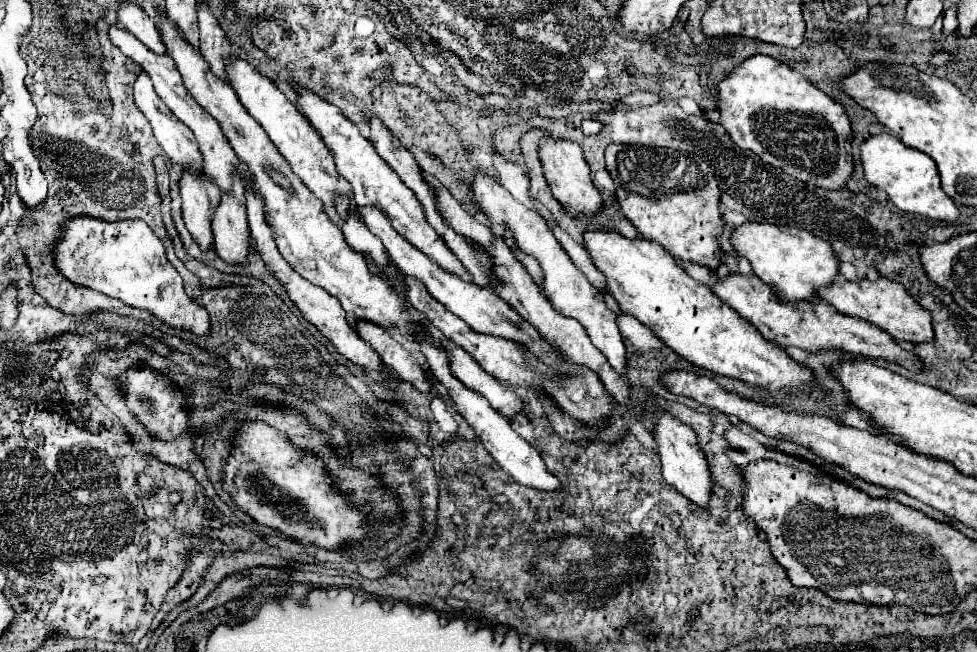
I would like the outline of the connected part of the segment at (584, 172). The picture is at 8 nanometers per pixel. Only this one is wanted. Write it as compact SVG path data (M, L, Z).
M544 136L540 140L540 150L538 150L538 158L542 162L542 170L544 170L544 178L554 194L556 200L560 200L566 210L572 216L584 214L584 216L594 216L600 212L602 208L602 196L600 192L594 188L592 178L590 178L590 168L584 160L582 148L576 142L570 140L562 140L562 138L554 138L554 136Z

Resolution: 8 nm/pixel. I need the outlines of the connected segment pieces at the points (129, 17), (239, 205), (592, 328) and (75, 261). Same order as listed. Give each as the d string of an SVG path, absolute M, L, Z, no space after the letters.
M122 2L118 8L118 22L132 32L142 44L146 44L152 52L156 54L166 54L164 42L160 40L160 34L154 26L154 22L150 20L150 16L138 6L138 4L128 4Z
M234 176L232 194L222 194L214 220L214 250L230 266L246 266L250 250L250 232L246 224L244 184Z
M476 170L470 184L472 184L472 192L474 192L474 202L488 216L488 224L496 232L496 236L502 238L504 224L506 224L510 228L510 232L516 236L518 248L522 252L528 252L536 260L540 260L540 266L544 268L544 290L548 294L552 308L562 312L564 316L576 318L588 330L592 344L608 358L610 366L616 372L624 374L626 372L626 348L622 344L622 336L616 326L616 314L606 308L604 298L596 298L598 290L586 280L586 276L572 264L568 254L560 248L560 244L554 238L552 230L548 228L546 220L538 212L528 210L524 204L514 200L508 190L504 190L492 176L488 176L480 170Z
M86 214L68 216L54 242L54 264L72 284L120 298L134 308L146 308L174 328L186 328L198 336L210 334L206 310L186 296L180 274L168 262L162 242L144 220L108 222Z

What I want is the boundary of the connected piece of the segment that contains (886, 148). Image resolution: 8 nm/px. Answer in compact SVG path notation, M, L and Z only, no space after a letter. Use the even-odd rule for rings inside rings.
M882 132L878 136L866 138L864 144L860 144L860 160L868 184L884 190L890 202L898 210L922 214L932 220L946 220L946 222L954 222L960 216L958 208L944 194L940 186L940 176L938 176L938 168L934 166L934 160L924 156L922 152L908 150L908 146L900 144L896 136Z

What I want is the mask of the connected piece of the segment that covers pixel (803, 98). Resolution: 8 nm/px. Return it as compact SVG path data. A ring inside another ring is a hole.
M750 56L742 64L734 66L732 72L716 86L716 90L720 112L718 122L730 124L730 138L736 146L740 146L740 140L746 140L746 150L760 154L760 160L764 164L782 168L802 182L816 184L824 190L840 190L842 186L846 186L844 182L846 178L850 178L854 168L850 152L850 120L840 104L812 86L802 74L770 56Z

